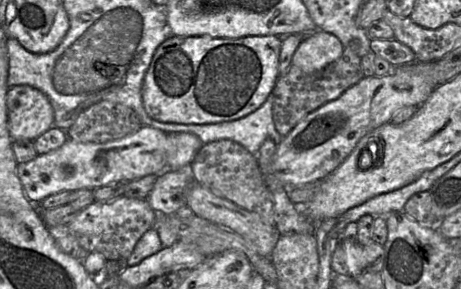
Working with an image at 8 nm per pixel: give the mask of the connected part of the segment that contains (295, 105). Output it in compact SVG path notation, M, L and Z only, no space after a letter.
M352 40L347 47L344 47L343 54L338 60L319 71L305 73L299 67L291 65L286 74L279 76L272 91L272 117L274 126L282 137L285 137L310 112L337 99L364 77L361 58L357 54L359 48L360 42Z

